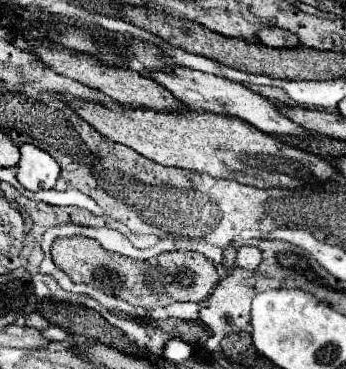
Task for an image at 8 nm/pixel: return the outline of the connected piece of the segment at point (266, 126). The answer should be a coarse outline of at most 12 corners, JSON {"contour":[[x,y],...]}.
{"contour":[[150,73],[194,111],[238,117],[270,135],[312,135],[266,97],[224,77]]}

